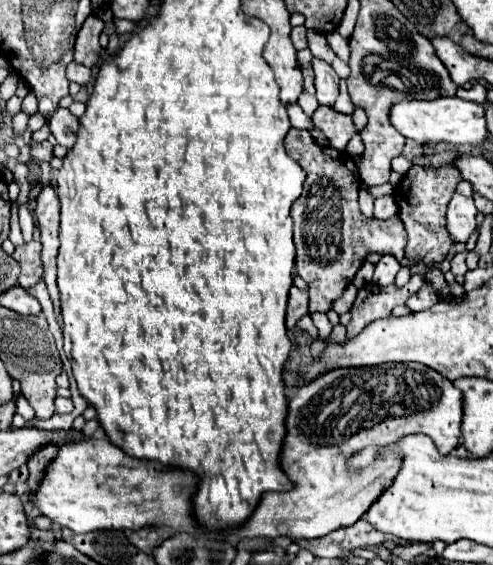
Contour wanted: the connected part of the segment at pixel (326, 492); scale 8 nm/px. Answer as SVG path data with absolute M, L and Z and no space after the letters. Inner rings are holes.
M405 362L405 364L387 364L387 366L367 366L359 370L331 370L331 374L323 374L323 378L315 378L307 386L301 386L297 394L289 400L287 418L285 418L285 438L281 446L279 466L291 480L293 488L287 492L265 492L255 512L237 528L223 532L225 536L237 538L277 538L289 536L291 540L299 538L321 538L337 528L345 528L355 524L395 480L401 470L401 456L387 450L393 442L409 434L425 434L433 438L437 450L441 454L451 454L461 444L461 418L463 418L463 394L457 390L451 380L443 378L439 372L429 366ZM367 446L379 448L375 462L351 472L349 458L361 452Z

